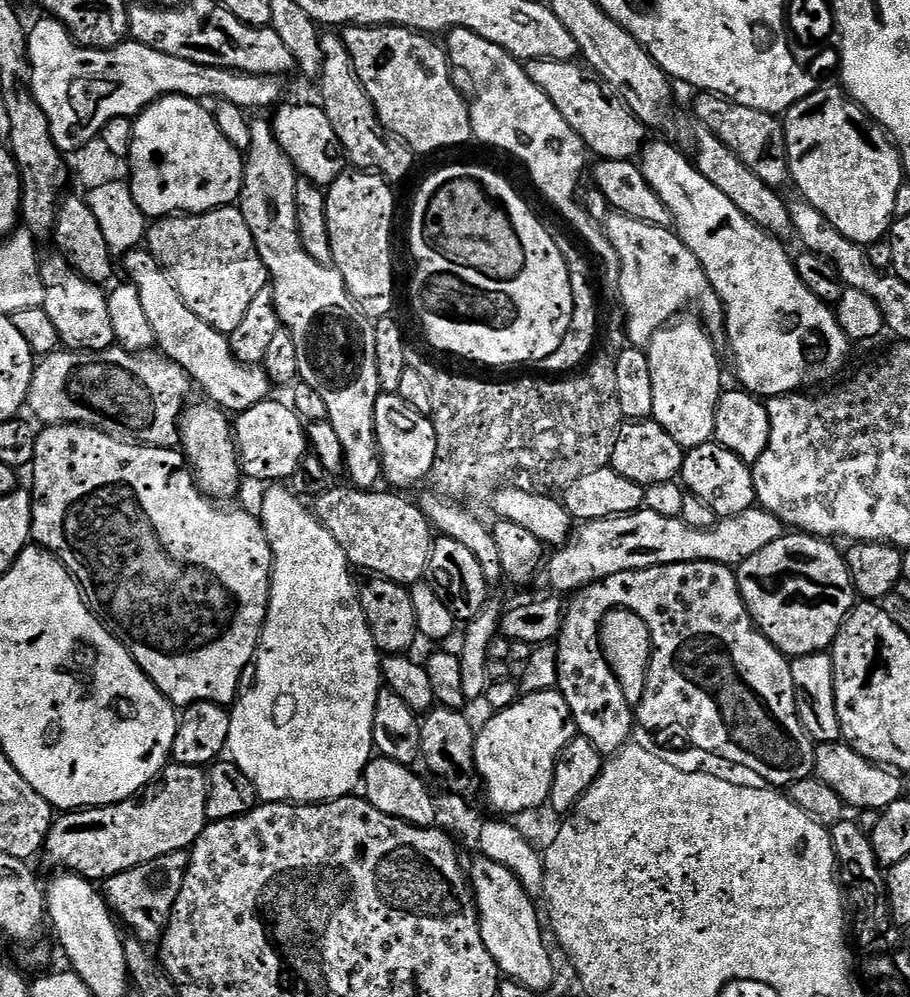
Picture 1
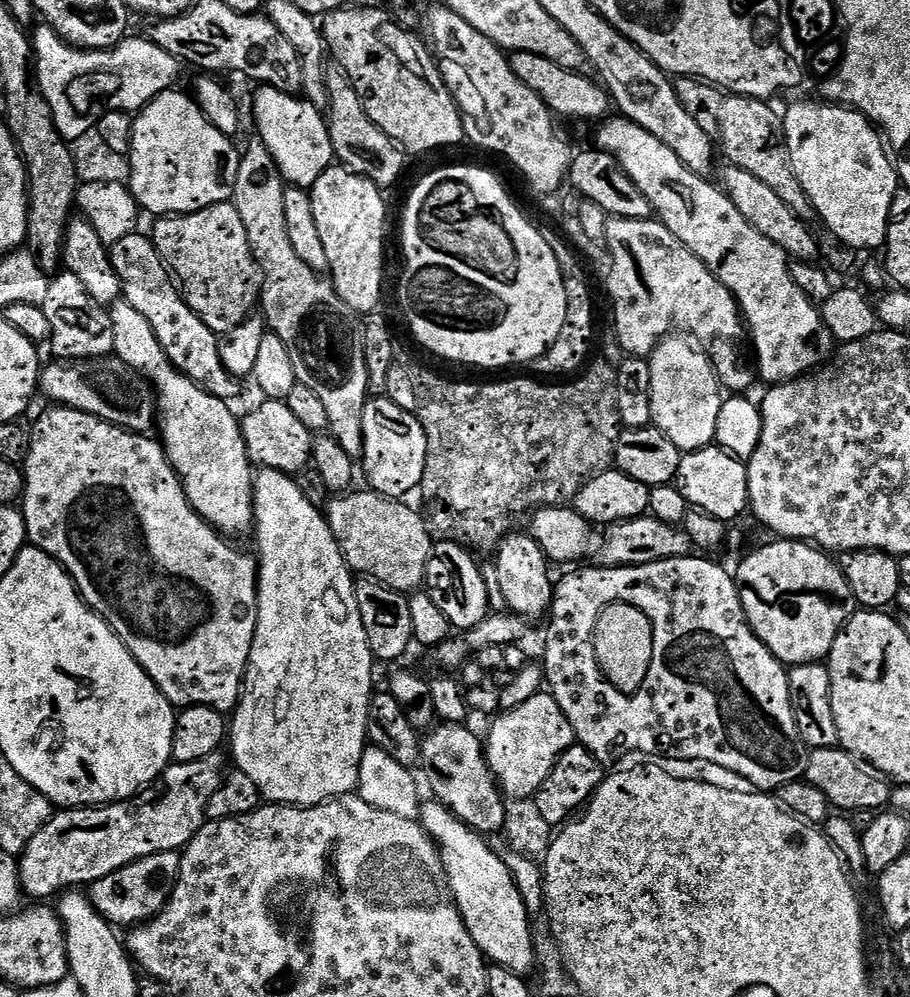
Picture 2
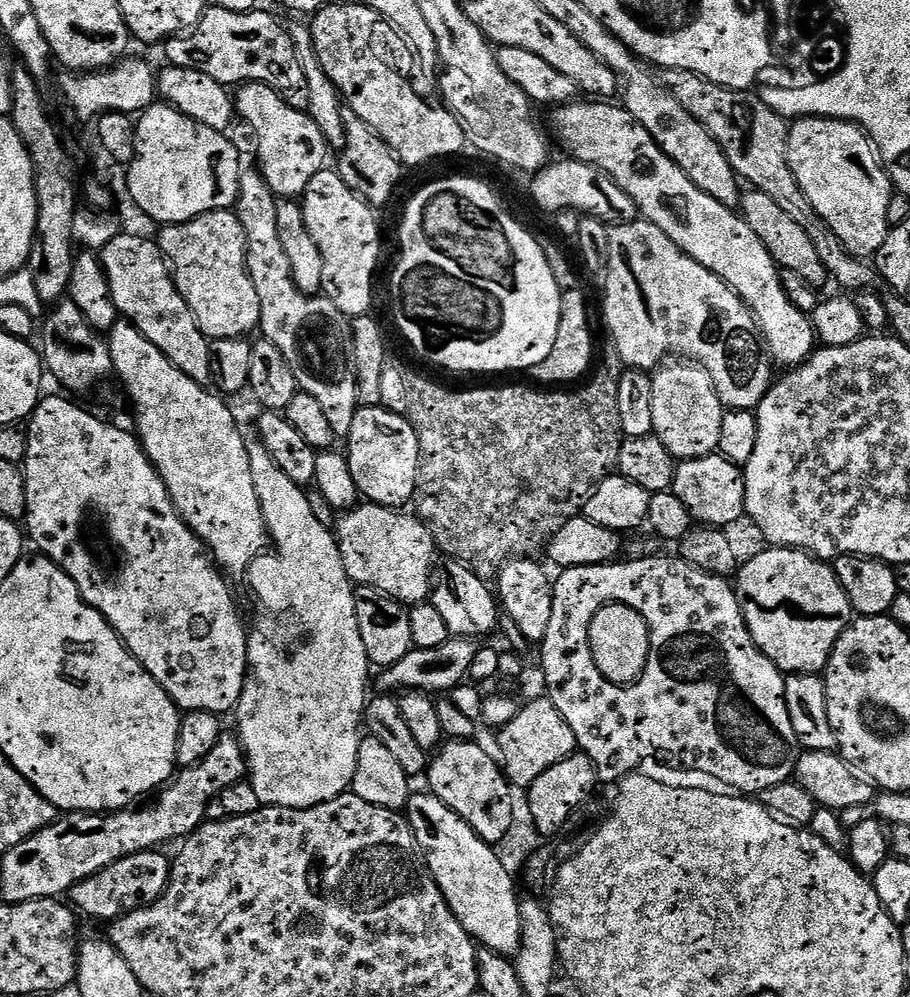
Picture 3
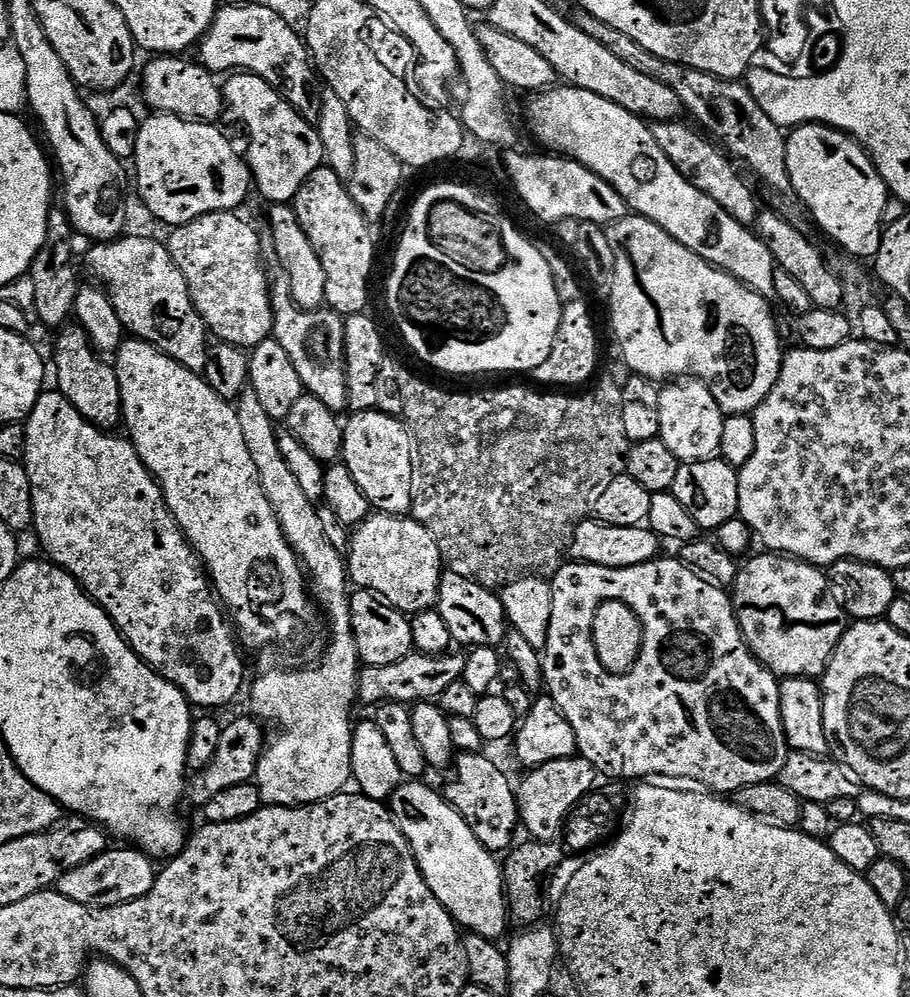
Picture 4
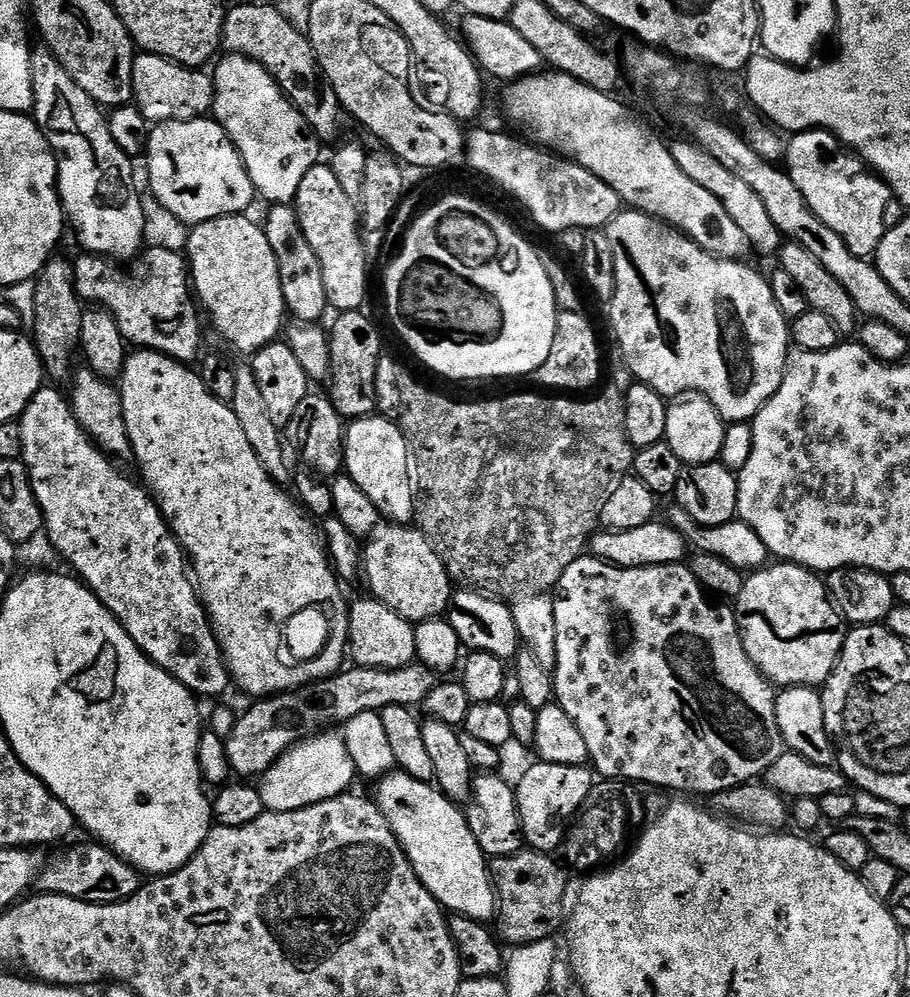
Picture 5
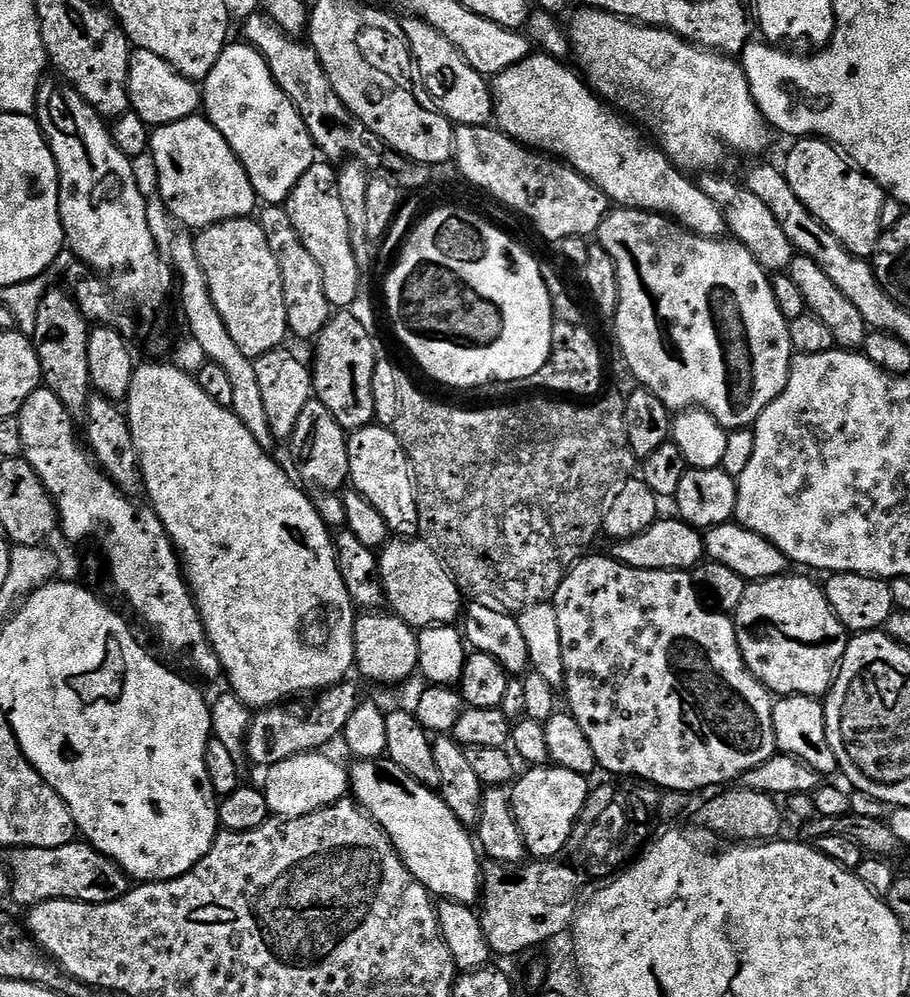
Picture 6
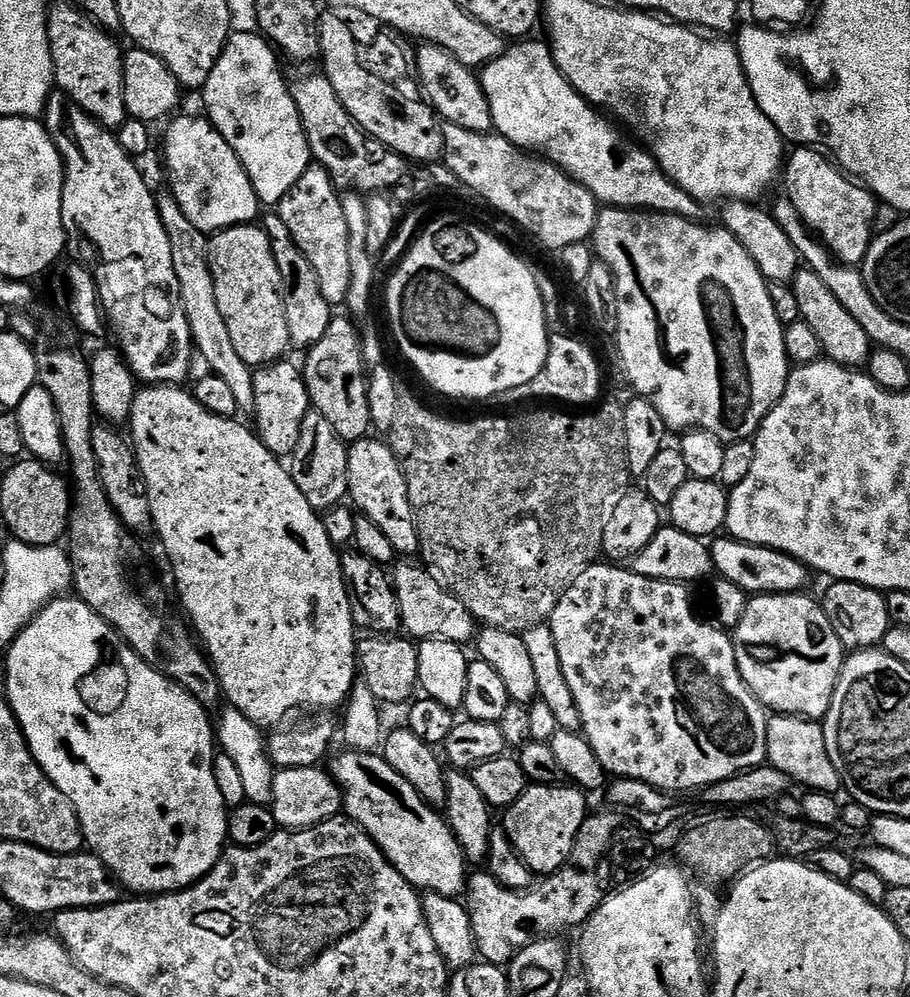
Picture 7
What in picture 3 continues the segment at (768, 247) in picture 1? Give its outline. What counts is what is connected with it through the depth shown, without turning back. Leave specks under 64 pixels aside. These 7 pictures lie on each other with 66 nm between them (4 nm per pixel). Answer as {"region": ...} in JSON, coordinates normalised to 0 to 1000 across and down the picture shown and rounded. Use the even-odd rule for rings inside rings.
{"region":[[[625,102],[614,105],[607,116],[607,128],[611,131],[613,139],[620,143],[620,148],[625,157],[637,160],[641,164],[652,164],[654,169],[660,169],[667,177],[670,177],[703,209],[703,217],[712,224],[723,227],[727,235],[736,239],[747,248],[763,263],[776,267],[793,283],[801,285],[818,301],[819,307],[826,312],[831,321],[831,328],[837,338],[845,357],[854,366],[863,365],[863,370],[869,371],[877,365],[882,365],[892,356],[899,345],[897,328],[892,326],[889,314],[882,313],[877,307],[870,305],[859,283],[857,282],[858,270],[852,259],[842,251],[837,239],[824,231],[824,227],[818,222],[816,216],[810,215],[805,210],[793,207],[793,203],[785,203],[780,195],[767,191],[754,175],[742,164],[725,147],[719,138],[714,138],[714,130],[705,126],[690,113],[685,106],[676,108],[673,102],[646,102],[651,104],[637,104],[638,102]]]}

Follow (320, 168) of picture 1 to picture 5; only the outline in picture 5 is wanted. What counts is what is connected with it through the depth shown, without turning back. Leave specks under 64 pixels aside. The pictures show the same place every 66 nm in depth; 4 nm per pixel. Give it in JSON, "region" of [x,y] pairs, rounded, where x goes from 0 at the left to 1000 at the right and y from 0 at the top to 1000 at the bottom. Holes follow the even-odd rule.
{"region":[[[273,56],[245,57],[247,60],[238,66],[233,76],[233,84],[237,88],[232,115],[237,123],[246,128],[256,146],[262,150],[270,171],[275,175],[275,183],[281,188],[282,198],[295,200],[296,206],[321,205],[327,195],[327,187],[332,187],[332,179],[349,162],[347,144],[349,137],[343,127],[334,121],[332,114],[321,105],[312,91],[301,82],[301,78],[282,60]]]}

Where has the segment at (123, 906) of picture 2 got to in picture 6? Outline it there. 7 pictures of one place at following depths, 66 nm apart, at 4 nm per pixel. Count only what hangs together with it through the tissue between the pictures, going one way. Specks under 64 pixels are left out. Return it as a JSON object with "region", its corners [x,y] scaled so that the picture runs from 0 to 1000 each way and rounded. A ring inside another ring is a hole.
{"region":[[[80,845],[63,851],[15,851],[8,859],[11,899],[25,909],[56,903],[120,907],[143,894],[143,880],[96,845]]]}

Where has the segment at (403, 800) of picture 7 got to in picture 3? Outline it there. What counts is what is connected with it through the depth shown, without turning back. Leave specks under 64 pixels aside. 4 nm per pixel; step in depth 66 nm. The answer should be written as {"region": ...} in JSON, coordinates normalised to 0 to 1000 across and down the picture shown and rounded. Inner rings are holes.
{"region":[[[466,794],[449,797],[446,821],[468,856],[470,872],[481,885],[499,921],[508,925],[524,948],[559,961],[566,960],[574,941],[573,900],[567,899],[562,877],[545,860],[546,852],[542,848],[529,843],[527,838],[480,798]]]}

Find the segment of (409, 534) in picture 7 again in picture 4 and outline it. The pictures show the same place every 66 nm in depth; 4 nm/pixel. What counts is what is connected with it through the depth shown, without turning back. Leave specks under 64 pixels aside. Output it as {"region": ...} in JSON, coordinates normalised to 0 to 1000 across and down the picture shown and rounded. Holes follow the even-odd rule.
{"region":[[[416,411],[392,413],[384,418],[384,421],[380,421],[377,426],[376,463],[382,468],[385,475],[389,475],[389,483],[393,483],[398,495],[402,495],[402,499],[409,505],[409,509],[414,515],[423,518],[448,518],[453,513],[457,463],[455,460],[455,442],[447,424],[443,420],[425,417],[423,413]]]}

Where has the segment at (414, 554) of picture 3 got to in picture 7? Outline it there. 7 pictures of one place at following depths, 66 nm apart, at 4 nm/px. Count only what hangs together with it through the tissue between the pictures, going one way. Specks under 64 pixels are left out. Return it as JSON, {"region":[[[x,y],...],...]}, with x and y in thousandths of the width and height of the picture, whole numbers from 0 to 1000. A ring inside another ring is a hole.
{"region":[[[440,565],[430,571],[429,581],[431,591],[434,592],[437,600],[437,612],[443,633],[458,643],[486,640],[487,642],[498,642],[500,646],[507,648],[513,647],[513,642],[515,641],[515,645],[525,634],[525,626],[520,619],[519,611],[505,601],[502,595],[489,589],[465,565]]]}

